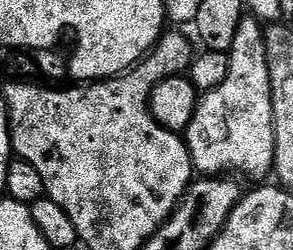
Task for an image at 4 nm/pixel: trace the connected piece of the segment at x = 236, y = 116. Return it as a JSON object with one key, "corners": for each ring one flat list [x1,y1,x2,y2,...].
{"corners":[[243,16,240,27,236,27,236,39,232,39,229,55,228,79,224,79,220,87,216,87,199,100,198,110,195,111,192,123,184,134,186,147,190,151,190,159,199,174,238,175,234,173,243,173,246,177,266,179,271,176,274,167,274,120,272,119,272,83,268,75,266,34,263,22,256,17]]}

